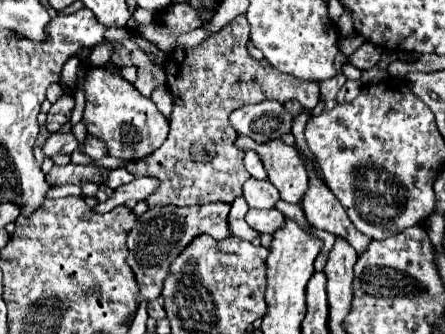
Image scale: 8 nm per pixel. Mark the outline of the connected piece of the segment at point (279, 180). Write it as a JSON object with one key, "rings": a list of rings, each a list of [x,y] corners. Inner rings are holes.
{"rings":[[[242,135],[236,139],[235,146],[243,151],[258,152],[268,172],[268,180],[278,188],[280,198],[290,204],[300,204],[308,188],[308,172],[294,146],[288,146],[282,140],[258,144]]]}

